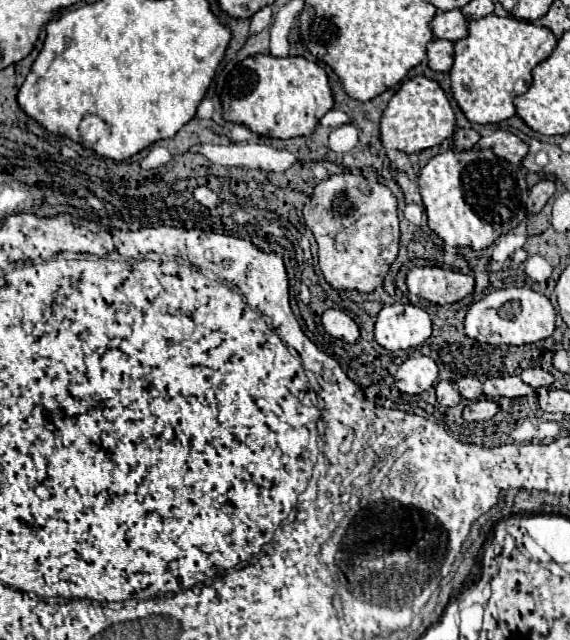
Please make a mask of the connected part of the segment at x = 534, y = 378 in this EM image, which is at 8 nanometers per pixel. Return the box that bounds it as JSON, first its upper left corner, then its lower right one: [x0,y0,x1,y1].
[522,367,554,387]

